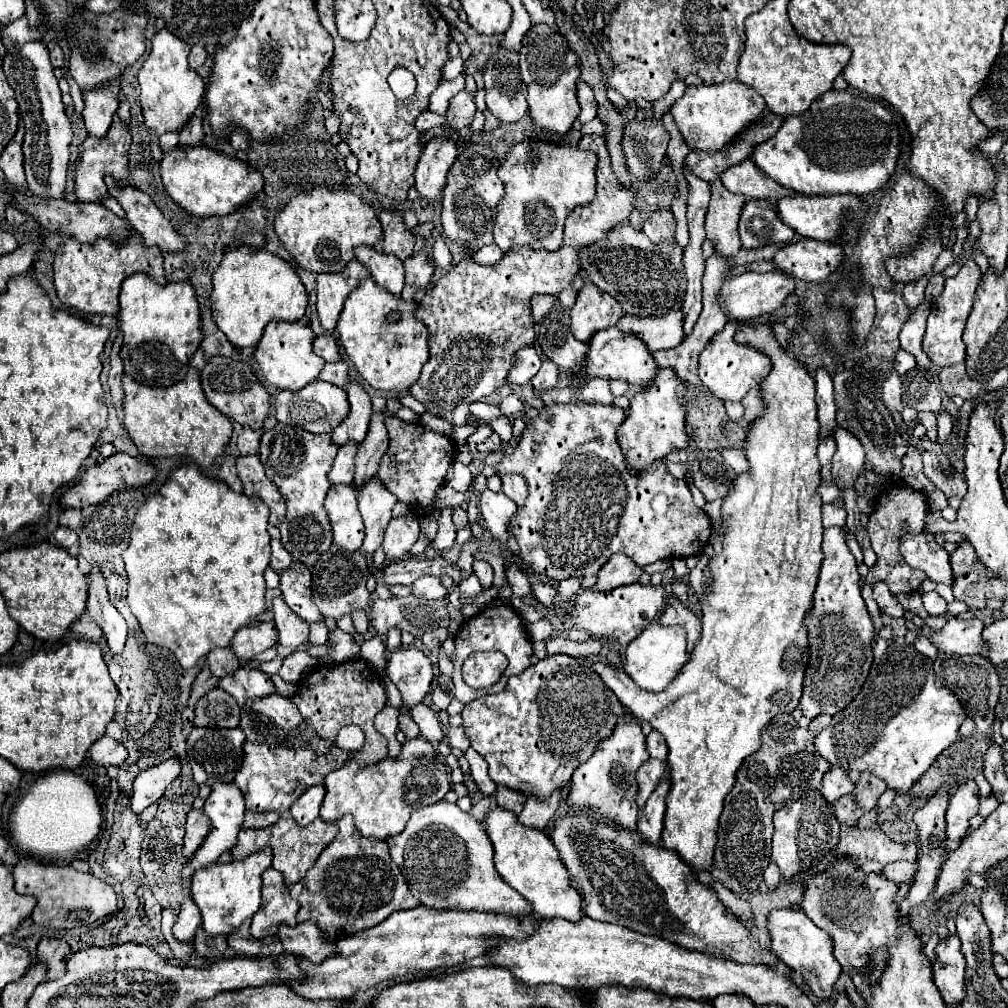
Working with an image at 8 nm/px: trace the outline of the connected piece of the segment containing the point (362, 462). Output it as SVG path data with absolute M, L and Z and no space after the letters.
M383 411L381 415L377 415L377 413L371 415L367 439L359 445L359 451L355 455L355 479L353 479L353 487L355 489L359 489L361 485L365 485L375 475L379 459L383 457L383 453L389 447L387 429L383 425L383 419L387 415L389 415L387 411Z

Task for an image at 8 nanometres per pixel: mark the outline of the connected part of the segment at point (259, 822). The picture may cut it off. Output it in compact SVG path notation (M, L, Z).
M249 811L245 813L245 821L243 821L243 829L267 829L271 825L275 825L281 819L279 813L275 811L267 811L267 813L255 813L251 815Z

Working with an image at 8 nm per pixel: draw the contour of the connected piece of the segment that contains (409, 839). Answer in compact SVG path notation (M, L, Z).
M447 801L411 813L403 833L387 839L391 859L401 869L413 897L427 909L485 911L501 915L533 915L527 899L515 893L493 867L493 843L483 825Z

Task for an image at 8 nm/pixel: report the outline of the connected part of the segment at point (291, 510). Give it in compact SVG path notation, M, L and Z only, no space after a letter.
M277 423L273 429L265 429L261 435L259 459L267 471L267 479L273 481L287 505L287 517L279 525L281 543L291 553L291 557L305 567L313 567L321 553L325 553L331 543L331 525L323 509L323 499L329 491L327 471L337 455L337 447L331 443L329 435L313 435L295 425Z

